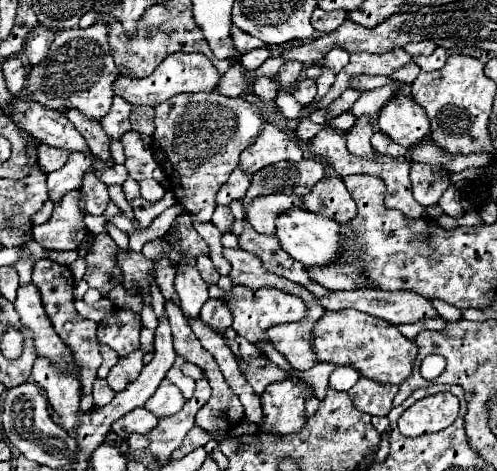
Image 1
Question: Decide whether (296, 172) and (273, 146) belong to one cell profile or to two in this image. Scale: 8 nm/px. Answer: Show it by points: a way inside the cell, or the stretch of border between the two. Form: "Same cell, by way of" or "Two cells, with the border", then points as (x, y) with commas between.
Two cells, with the border (251, 176), (268, 165), (285, 160), (298, 162), (303, 158)

